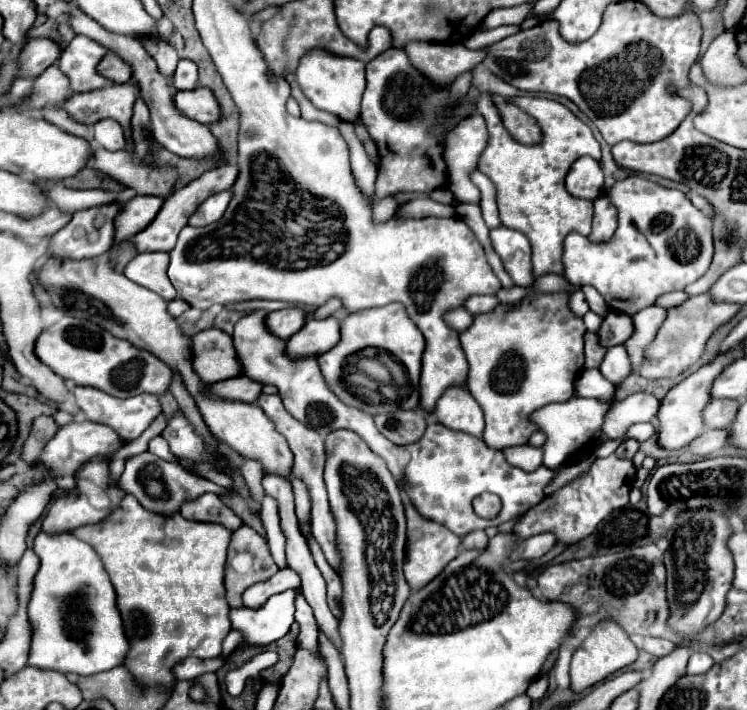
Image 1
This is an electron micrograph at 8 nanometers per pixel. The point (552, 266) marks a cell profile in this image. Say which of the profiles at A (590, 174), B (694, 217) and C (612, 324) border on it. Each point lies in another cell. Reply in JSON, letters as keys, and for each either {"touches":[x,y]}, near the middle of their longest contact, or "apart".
{"A":{"touches":[568,171]},"B":{"touches":[563,243]},"C":"apart"}

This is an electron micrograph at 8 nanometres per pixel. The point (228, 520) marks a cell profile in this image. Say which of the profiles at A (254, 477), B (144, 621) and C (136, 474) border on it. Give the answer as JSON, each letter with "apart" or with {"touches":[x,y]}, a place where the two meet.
{"A":"apart","B":{"touches":[206,521]},"C":{"touches":[200,495]}}

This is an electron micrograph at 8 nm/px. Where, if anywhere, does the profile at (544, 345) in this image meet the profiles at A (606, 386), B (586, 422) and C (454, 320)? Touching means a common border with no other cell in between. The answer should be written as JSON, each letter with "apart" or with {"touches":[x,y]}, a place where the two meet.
{"A":{"touches":[574,382]},"B":{"touches":[545,406]},"C":{"touches":[469,326]}}

